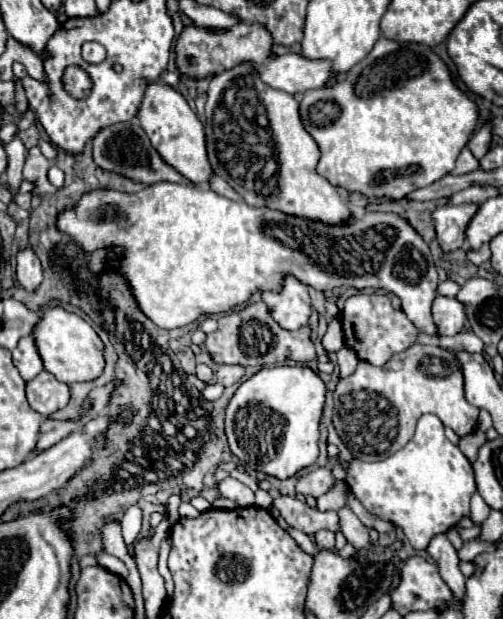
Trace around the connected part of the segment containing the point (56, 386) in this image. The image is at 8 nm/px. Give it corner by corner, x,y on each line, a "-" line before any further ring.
43,370
27,382
27,402
41,416
51,416
69,402
69,386

